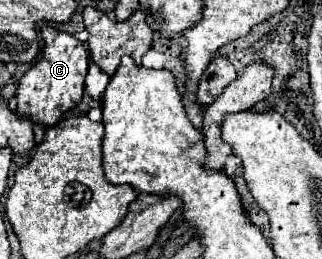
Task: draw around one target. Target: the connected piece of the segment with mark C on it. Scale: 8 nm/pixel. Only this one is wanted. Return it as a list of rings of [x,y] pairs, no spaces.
[[[46,23],[40,27],[40,37],[44,41],[40,59],[22,75],[18,83],[16,113],[28,115],[34,123],[50,127],[58,123],[68,109],[80,103],[84,93],[84,75],[88,69],[88,51],[74,35],[58,31]]]

